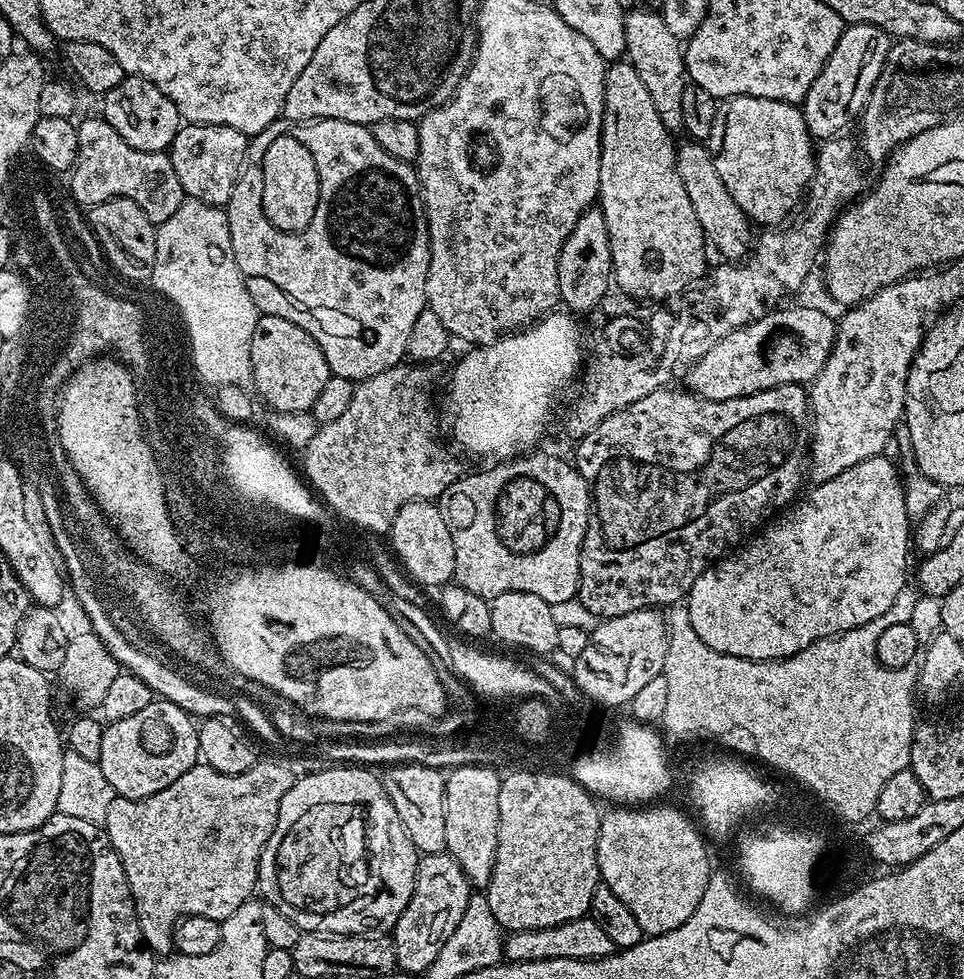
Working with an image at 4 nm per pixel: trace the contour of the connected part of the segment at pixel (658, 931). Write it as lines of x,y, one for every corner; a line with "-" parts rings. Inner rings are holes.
616,806
612,808
613,812
605,811
600,818
600,833
596,847
598,870
602,883
610,890
614,890
614,894
618,894
618,898
622,898
622,902
626,902
626,906
630,906
630,914
634,914
634,918
638,918
638,926
642,926
645,937
661,936
682,926
686,922
686,918
690,918
690,914
694,914
698,902
702,902
702,894
708,885
708,878
714,871
713,865
708,865
709,845
706,843
705,837
698,831
697,825
695,823
692,825
676,808
656,807
658,806

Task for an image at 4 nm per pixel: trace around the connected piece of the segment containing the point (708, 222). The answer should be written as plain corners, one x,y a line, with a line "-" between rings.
700,143
697,148
685,148
683,144
680,147
684,150
676,150
676,165
678,174
682,178
682,186
686,186
686,194
690,198
690,206
694,206
694,215
698,217
698,226
702,226
705,237
728,259
728,262
740,262
749,255
750,245
754,240
751,228
754,228
753,221
730,198
730,190
726,190
726,185
722,183
722,177
718,175
718,170
714,170
711,152
704,156
708,150
703,152
700,149
705,146

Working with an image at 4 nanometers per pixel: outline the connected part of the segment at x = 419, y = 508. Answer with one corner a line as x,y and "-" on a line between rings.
412,500
394,518
390,529
391,551
402,565
403,571
416,584
425,589
439,589
455,577
454,538
446,526
446,518
440,512
439,503
430,500

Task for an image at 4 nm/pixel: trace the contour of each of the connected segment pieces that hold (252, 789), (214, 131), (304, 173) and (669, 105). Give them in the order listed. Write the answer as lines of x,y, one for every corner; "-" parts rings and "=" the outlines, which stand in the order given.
257,759
246,774
218,774
218,770
198,762
158,794
141,800
116,795
110,802
102,827
126,870
144,942
157,957
164,958
173,951
173,929
184,917
201,916
223,922
242,902
253,899
258,888
260,855
278,822
282,798
297,779
295,766
280,760
=
185,123
176,131
170,155
174,174
182,182
185,197
217,206
227,205
230,194
240,177
240,167
248,150
249,137
230,126
=
285,132
270,144
263,158
262,208
272,228
280,232
303,232
317,210
319,174
314,156
306,146
=
640,6
624,17
626,26
627,63
638,70
638,78
642,78
646,90
650,90
650,98
654,102
654,110
658,110
658,118
662,118
662,126
676,134
683,129
682,122
682,90
690,82
684,70
684,50
682,42
670,34
666,22
662,22
659,11

